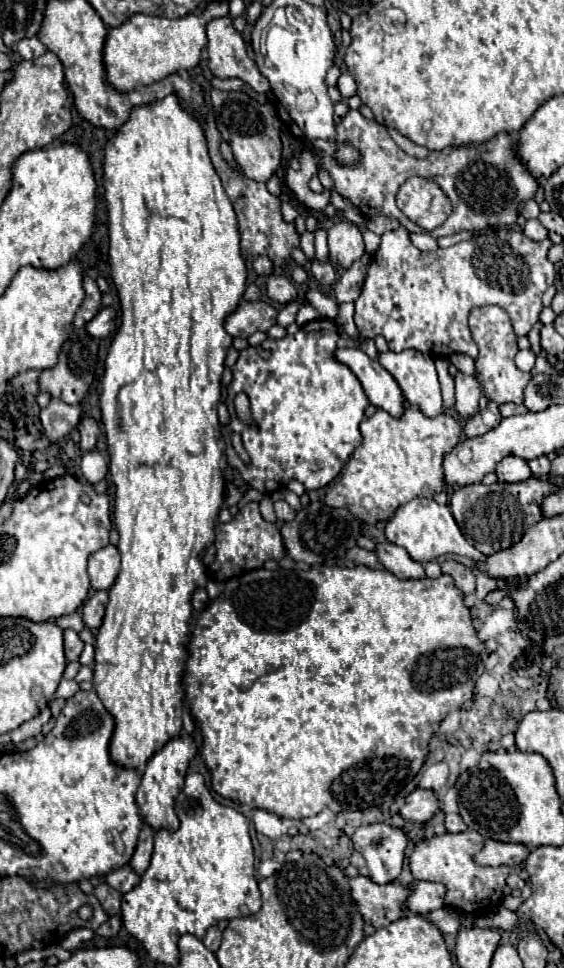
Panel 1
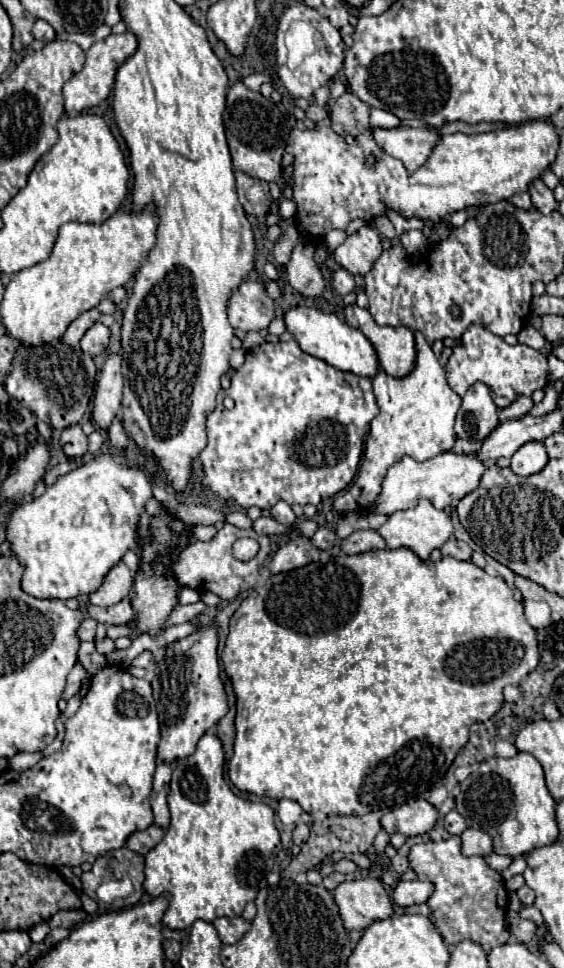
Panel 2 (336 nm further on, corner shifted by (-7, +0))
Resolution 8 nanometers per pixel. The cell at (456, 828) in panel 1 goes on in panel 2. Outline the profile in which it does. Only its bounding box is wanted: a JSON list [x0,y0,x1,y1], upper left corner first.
[444,811,466,835]

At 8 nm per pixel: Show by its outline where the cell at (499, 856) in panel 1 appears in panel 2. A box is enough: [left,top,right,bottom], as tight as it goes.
[462,829,492,857]

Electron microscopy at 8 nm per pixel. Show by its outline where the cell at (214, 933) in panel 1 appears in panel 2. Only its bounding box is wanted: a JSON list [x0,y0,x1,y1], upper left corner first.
[212,917,250,945]

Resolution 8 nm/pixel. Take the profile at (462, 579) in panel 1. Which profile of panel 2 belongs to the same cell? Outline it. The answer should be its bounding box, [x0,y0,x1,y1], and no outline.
[440,537,472,561]

